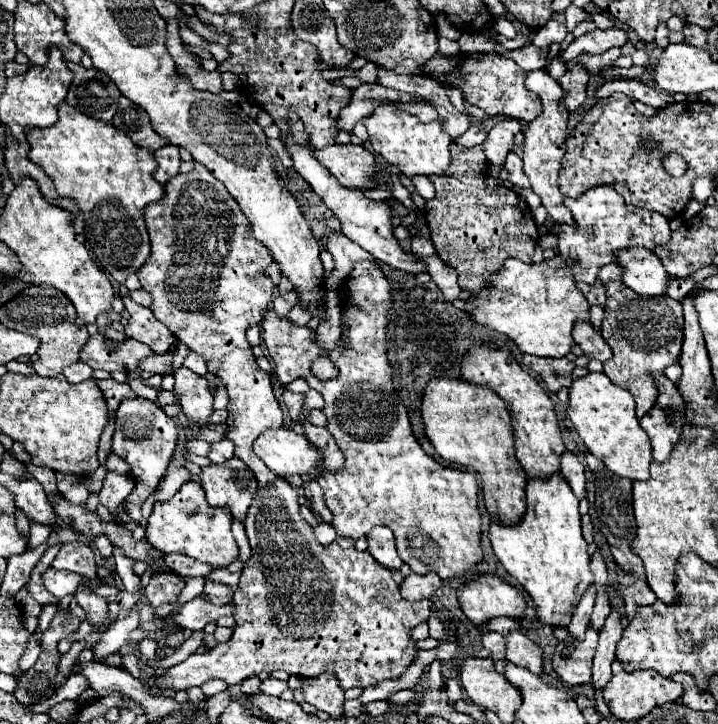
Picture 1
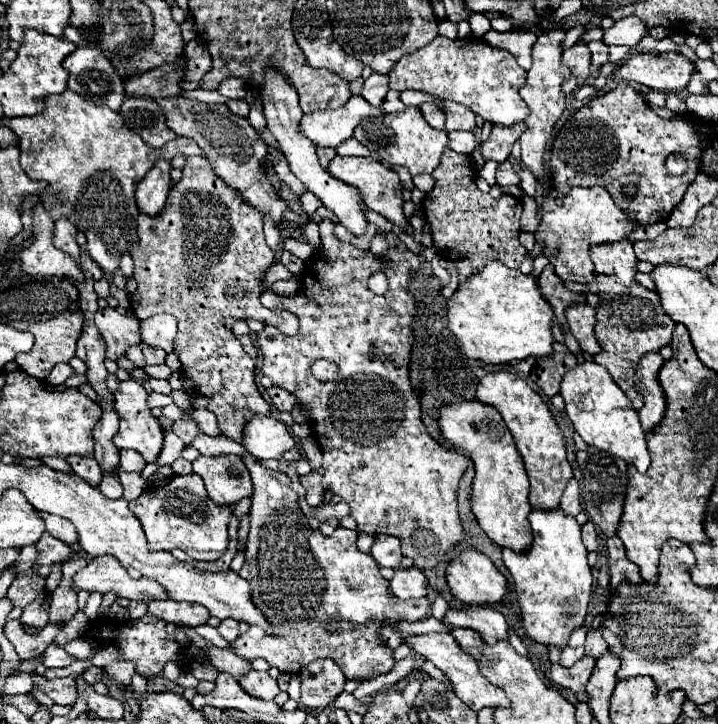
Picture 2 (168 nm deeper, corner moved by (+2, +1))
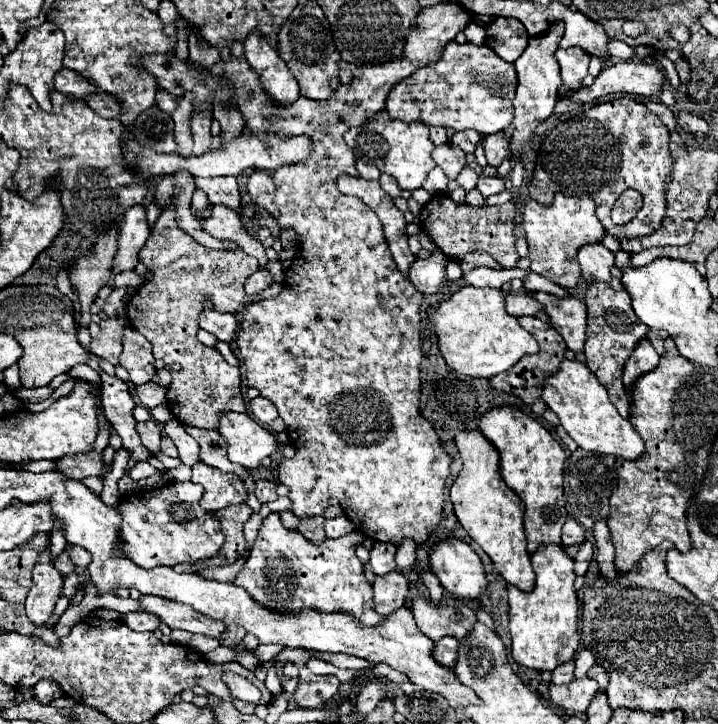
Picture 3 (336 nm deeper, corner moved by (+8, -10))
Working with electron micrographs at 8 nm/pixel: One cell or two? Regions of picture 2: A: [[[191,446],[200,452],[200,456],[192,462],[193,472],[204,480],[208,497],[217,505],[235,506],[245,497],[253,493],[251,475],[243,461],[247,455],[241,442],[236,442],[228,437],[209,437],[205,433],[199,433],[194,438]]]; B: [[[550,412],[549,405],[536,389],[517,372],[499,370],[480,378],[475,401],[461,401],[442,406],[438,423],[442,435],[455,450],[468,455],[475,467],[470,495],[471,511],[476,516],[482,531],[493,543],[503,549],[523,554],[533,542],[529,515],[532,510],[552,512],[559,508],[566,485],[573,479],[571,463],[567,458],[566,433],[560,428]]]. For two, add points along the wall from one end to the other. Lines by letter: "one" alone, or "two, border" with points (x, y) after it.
A: two, border (200, 455), (232, 453), (242, 458)
B: two, border (476, 400), (494, 408), (507, 426), (521, 457), (529, 482), (528, 502), (533, 509)

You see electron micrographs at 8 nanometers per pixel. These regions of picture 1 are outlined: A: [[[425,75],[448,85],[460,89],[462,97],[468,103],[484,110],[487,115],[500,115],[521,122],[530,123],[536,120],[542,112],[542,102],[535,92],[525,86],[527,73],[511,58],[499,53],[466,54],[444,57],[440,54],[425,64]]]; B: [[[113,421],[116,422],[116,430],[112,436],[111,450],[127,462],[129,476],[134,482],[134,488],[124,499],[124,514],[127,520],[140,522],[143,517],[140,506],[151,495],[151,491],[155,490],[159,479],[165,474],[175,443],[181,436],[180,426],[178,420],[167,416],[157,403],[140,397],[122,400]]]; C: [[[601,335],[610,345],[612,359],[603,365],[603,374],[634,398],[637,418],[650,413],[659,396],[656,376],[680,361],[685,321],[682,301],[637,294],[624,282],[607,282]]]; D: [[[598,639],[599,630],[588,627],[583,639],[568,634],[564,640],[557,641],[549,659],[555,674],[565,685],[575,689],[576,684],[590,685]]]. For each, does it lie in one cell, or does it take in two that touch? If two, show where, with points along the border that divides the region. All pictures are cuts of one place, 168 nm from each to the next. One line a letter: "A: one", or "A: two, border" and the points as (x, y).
A: one
B: one
C: one
D: one

